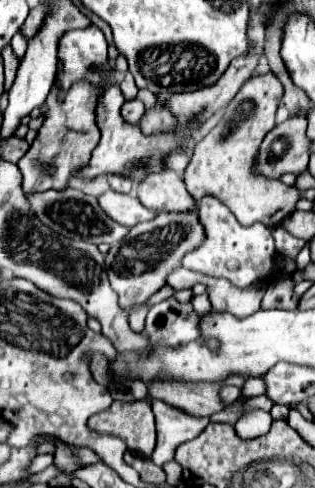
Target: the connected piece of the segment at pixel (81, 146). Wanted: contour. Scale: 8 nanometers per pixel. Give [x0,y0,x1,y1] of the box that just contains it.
[17,78,103,192]

